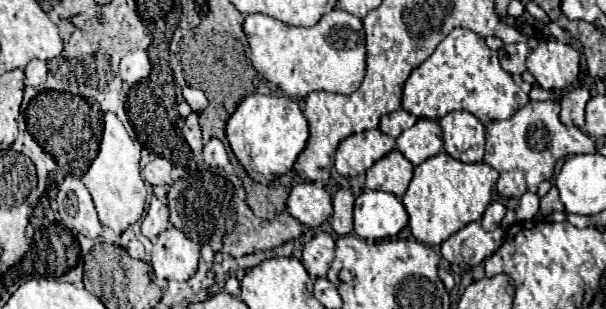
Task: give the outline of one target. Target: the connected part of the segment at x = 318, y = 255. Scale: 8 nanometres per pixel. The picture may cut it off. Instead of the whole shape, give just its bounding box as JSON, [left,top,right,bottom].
[302,233,334,279]

